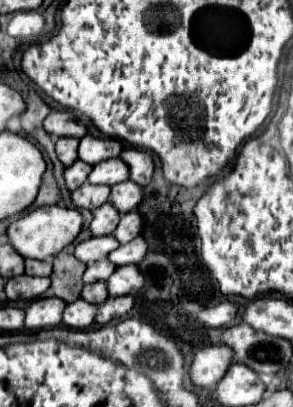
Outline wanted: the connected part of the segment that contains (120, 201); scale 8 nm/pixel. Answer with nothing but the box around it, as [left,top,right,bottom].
[109,180,143,214]

